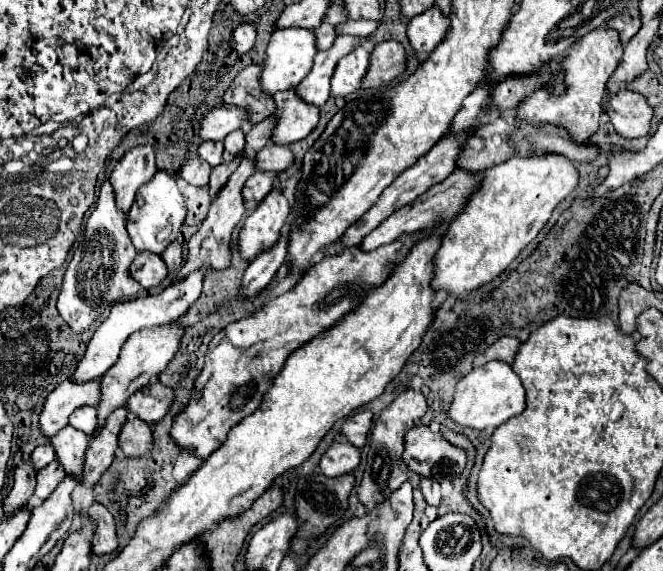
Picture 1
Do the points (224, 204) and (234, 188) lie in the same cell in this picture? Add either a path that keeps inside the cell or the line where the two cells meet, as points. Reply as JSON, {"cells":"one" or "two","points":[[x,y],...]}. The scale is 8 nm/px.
{"cells":"one","points":[[229,197]]}

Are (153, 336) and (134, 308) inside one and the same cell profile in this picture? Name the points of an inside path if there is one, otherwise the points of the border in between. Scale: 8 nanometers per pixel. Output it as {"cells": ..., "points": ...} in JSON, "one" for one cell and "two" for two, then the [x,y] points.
{"cells":"two","points":[[102,377],[110,369],[110,366],[113,366],[114,362],[118,361],[122,346],[133,333],[147,327],[164,325],[180,318]]}

